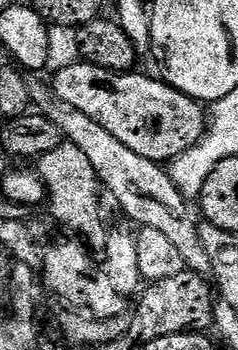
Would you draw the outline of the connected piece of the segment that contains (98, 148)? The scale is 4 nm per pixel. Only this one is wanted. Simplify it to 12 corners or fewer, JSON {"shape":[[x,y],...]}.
{"shape":[[51,84],[30,99],[88,155],[137,226],[211,272],[199,210],[163,164],[137,155]]}

